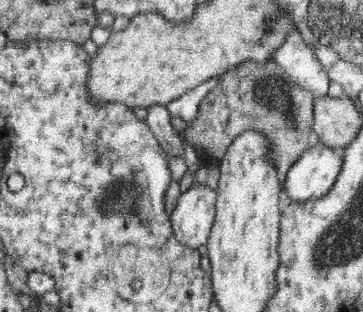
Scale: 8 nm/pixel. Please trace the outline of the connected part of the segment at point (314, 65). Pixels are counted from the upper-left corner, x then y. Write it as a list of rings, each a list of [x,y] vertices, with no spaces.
[[[296,30],[272,53],[270,60],[281,66],[294,84],[310,91],[315,98],[328,94],[329,76],[313,49],[309,48]]]

